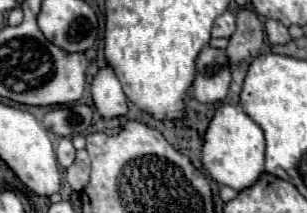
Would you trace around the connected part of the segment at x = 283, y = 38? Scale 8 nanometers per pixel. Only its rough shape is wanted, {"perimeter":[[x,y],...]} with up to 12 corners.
{"perimeter":[[267,20],[265,32],[271,44],[291,40],[279,20]]}

